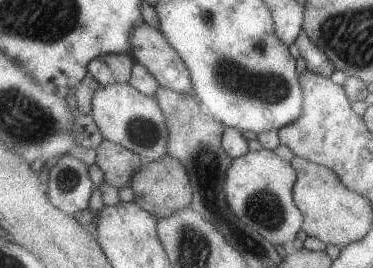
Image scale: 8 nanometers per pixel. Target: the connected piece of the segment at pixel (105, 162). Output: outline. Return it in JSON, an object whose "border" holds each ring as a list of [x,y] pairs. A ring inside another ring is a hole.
{"border":[[[103,140],[103,144],[97,148],[96,165],[103,172],[103,179],[119,190],[132,184],[135,172],[143,163],[139,154],[111,140]]]}

